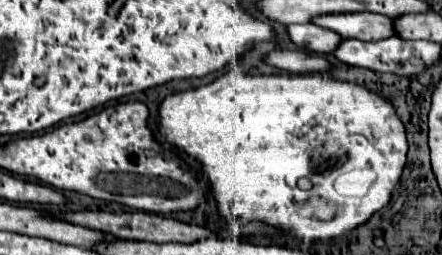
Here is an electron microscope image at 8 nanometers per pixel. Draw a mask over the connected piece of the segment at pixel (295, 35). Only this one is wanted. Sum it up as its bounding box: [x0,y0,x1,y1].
[287,23,341,55]

